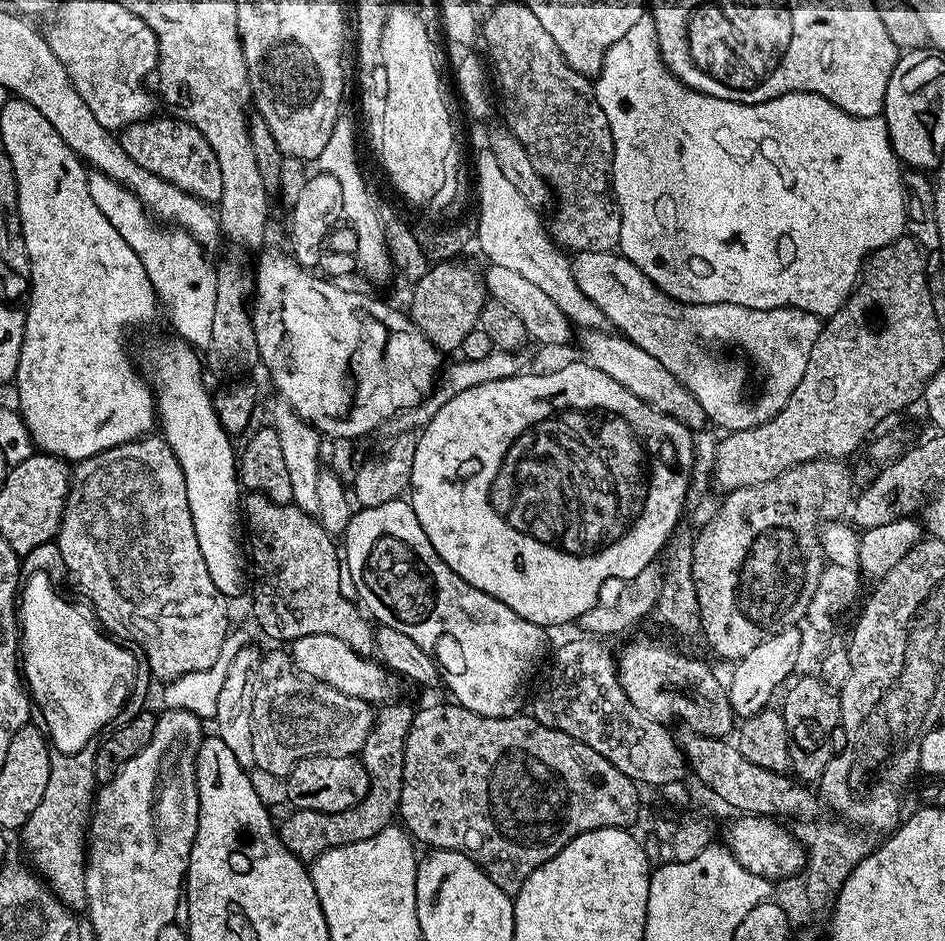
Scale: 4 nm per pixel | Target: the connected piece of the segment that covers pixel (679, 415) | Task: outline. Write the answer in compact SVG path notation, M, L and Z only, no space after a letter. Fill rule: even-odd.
M588 330L581 335L584 336L580 340L581 346L584 347L583 359L587 363L602 370L602 374L610 374L610 378L614 378L618 386L626 386L630 394L642 398L642 402L658 409L662 414L673 416L689 430L697 430L696 428L706 424L706 417L698 398L694 398L694 394L686 390L683 382L674 378L674 374L670 374L670 370L666 370L666 366L662 366L662 362L654 358L654 354L642 350L642 346L630 342L624 336L619 334L607 336L608 334L604 330Z

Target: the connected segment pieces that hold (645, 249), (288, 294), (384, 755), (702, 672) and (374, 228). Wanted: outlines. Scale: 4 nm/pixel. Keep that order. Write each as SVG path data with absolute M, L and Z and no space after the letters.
M648 14L640 16L638 22L630 26L628 33L618 38L610 50L606 50L606 58L599 76L595 77L594 87L598 106L602 106L606 113L606 122L614 142L610 191L620 209L619 251L674 300L685 304L746 304L758 310L797 308L825 317L833 316L856 287L866 257L890 241L900 239L905 231L906 201L902 165L892 149L883 115L851 116L817 92L788 92L785 96L761 104L739 104L695 92L683 84L661 60L658 34Z
M280 252L259 253L260 261L254 264L254 299L251 301L252 321L254 322L254 334L258 338L258 354L260 364L268 367L268 376L272 379L272 384L281 392L283 399L291 404L292 409L307 420L317 432L328 438L339 438L341 440L355 441L356 436L364 436L367 432L372 432L383 420L388 420L392 415L403 414L409 408L416 408L428 397L432 391L441 371L442 353L439 348L435 348L418 330L418 326L403 311L391 308L384 300L375 300L372 296L367 296L364 290L355 292L345 287L343 283L333 282L315 271L303 268L291 255L283 256Z
M385 703L381 707L384 709L380 708L375 713L373 726L358 753L370 781L368 793L355 806L341 812L289 811L289 816L284 821L279 821L278 831L280 840L286 850L290 850L290 854L305 862L311 862L338 846L374 838L374 834L393 823L402 798L402 762L406 750L406 734L410 730L414 715L414 708L410 705L396 703Z
M640 640L625 646L624 653L618 656L618 669L626 696L644 717L661 722L681 720L687 731L698 736L724 738L731 728L733 731L734 713L725 685L720 685L719 678L702 661L683 656L664 644Z
M348 118L340 119L334 126L330 139L320 155L318 168L319 171L328 172L334 178L338 178L338 186L342 186L342 216L358 238L354 255L359 275L365 281L368 279L376 284L386 283L394 272L394 265L388 256L386 239L382 234L378 204L372 201L372 192L364 181L364 172L360 169L359 158L356 157L356 132Z

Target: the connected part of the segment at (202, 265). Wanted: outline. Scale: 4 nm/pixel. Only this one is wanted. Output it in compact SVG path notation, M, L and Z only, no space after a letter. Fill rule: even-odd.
M92 170L88 172L88 185L90 186L90 198L94 198L94 206L98 206L98 210L102 210L102 214L106 214L110 226L114 226L114 230L118 230L118 234L122 234L122 238L126 238L130 250L134 250L134 254L138 254L142 266L146 266L146 274L154 286L157 301L163 307L164 304L168 307L168 316L172 319L173 326L176 327L175 335L187 341L197 350L207 350L210 346L210 329L214 323L216 270L213 261L210 262L204 257L205 245L201 244L191 232L183 227L164 226L168 228L159 228L146 205L131 188L121 184L120 181Z

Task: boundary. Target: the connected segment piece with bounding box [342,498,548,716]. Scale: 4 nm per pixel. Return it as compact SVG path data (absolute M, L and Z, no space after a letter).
M407 499L353 511L348 528L343 532L342 544L343 541L348 547L346 565L367 615L377 625L402 630L402 634L414 638L418 646L432 653L444 675L442 684L452 691L451 699L455 703L483 716L515 716L523 709L520 707L524 704L524 687L531 682L532 671L546 660L545 629L514 614L514 610L498 602L498 598L490 598L490 594L458 578L458 574L442 562L438 550L430 546L430 538L426 538L426 530L422 530L422 522L418 522L418 514L414 514Z

